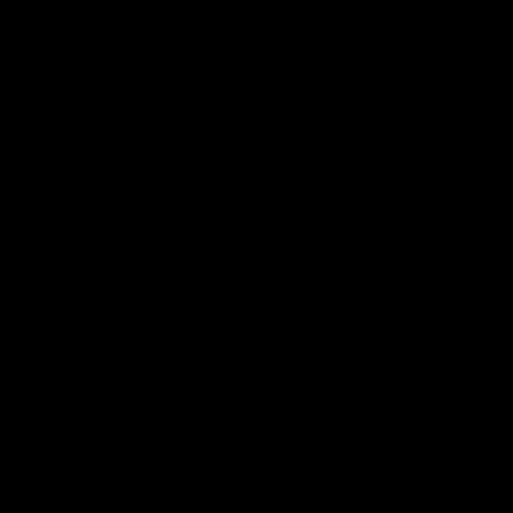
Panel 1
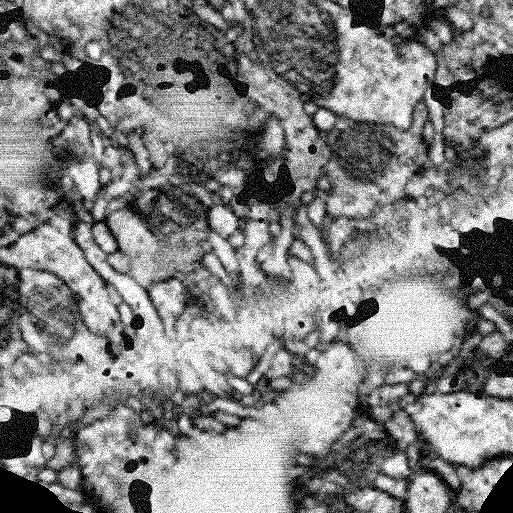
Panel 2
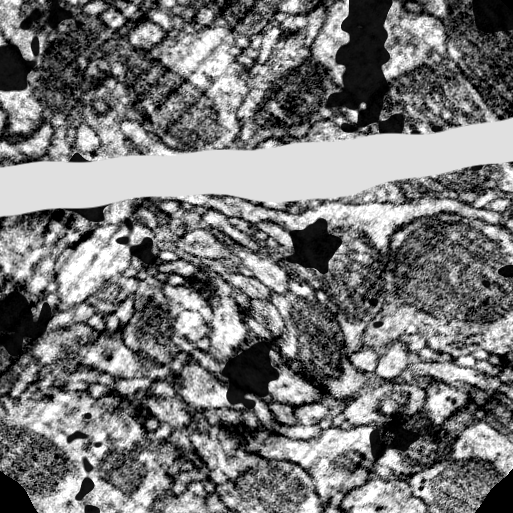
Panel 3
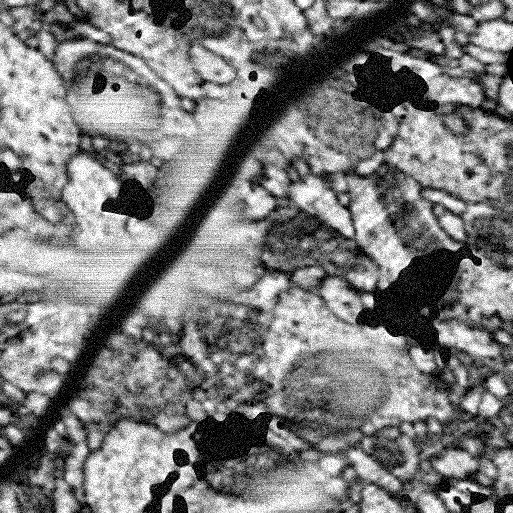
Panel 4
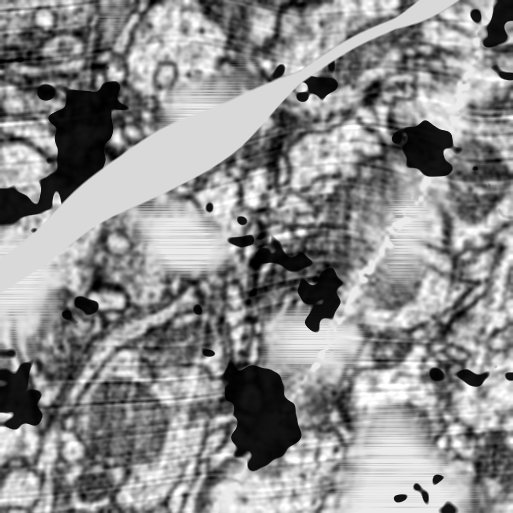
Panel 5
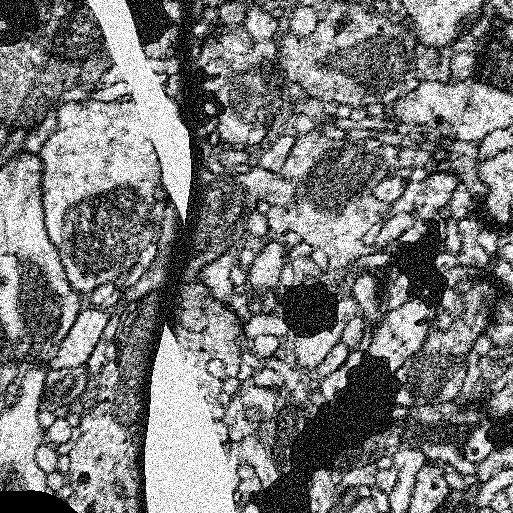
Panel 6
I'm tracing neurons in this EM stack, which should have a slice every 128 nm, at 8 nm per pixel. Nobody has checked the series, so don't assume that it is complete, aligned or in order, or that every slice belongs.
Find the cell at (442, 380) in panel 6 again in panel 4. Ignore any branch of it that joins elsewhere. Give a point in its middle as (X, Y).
(334, 115)

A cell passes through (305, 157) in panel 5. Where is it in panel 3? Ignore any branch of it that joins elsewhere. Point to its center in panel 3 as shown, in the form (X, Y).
(85, 268)

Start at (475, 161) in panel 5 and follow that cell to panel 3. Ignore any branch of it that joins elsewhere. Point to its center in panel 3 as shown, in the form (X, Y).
(79, 346)

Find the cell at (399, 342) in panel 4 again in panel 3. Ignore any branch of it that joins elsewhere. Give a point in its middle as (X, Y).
(415, 343)

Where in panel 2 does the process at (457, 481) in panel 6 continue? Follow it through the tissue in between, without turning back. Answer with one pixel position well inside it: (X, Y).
(52, 248)

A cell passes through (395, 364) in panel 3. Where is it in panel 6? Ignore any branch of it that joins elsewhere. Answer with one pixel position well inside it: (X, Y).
(269, 378)

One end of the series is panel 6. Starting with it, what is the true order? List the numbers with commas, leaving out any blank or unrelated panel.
6, 2, 3, 4, 5

